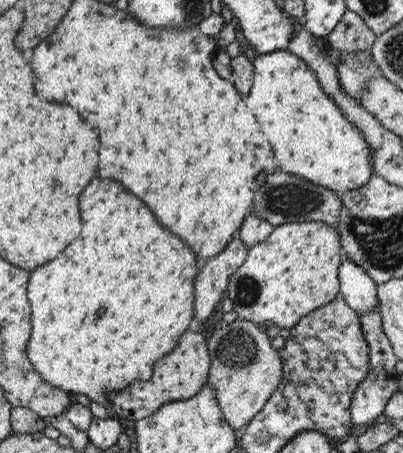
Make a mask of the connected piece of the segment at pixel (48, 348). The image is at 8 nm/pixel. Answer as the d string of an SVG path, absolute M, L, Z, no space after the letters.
M100 178L90 180L90 184L78 196L78 208L80 208L80 220L82 220L82 228L80 228L78 238L75 238L70 246L66 246L58 258L49 260L29 272L26 298L30 304L30 324L32 327L30 327L30 335L26 341L26 358L32 364L32 368L42 376L42 380L46 384L53 385L54 388L62 388L72 399L76 397L76 394L80 394L80 396L86 396L88 400L110 410L108 394L114 394L114 392L126 388L126 384L130 384L130 382L148 380L155 360L170 353L178 343L180 335L186 329L194 326L192 315L194 315L193 285L194 279L196 279L196 266L194 266L194 256L190 254L190 250L176 236L166 232L154 220L152 212L136 196L128 194L124 188L120 190L120 184L116 184L114 180L104 180L104 182Z

